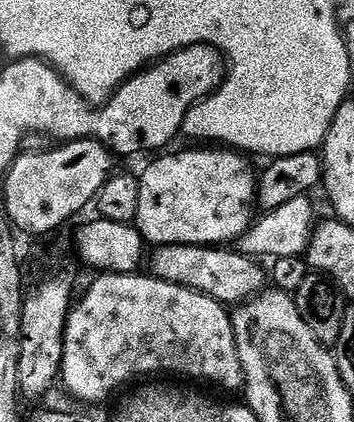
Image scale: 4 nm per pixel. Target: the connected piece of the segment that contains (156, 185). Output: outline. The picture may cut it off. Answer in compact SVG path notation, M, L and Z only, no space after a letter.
M197 146L194 152L177 152L174 156L165 156L169 154L161 154L153 160L145 168L145 173L139 176L139 214L135 221L135 227L140 232L146 245L160 246L163 244L190 244L191 246L199 246L200 244L208 244L210 246L229 246L237 241L239 237L244 235L249 228L255 223L255 215L253 216L253 208L258 207L257 202L257 181L258 173L253 173L253 168L249 165L250 157L236 150L226 150L221 146Z

